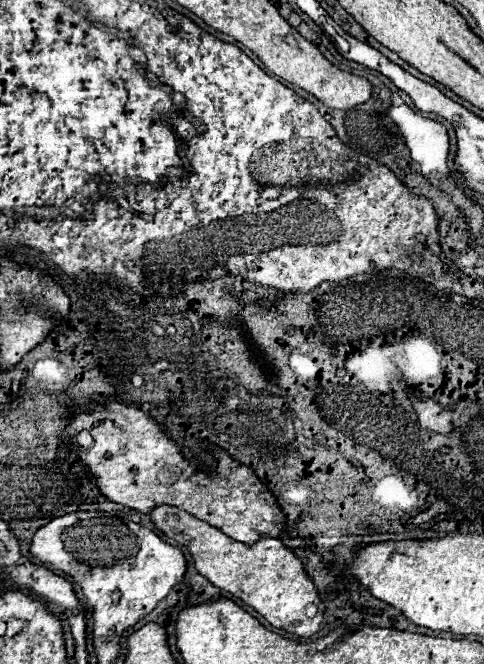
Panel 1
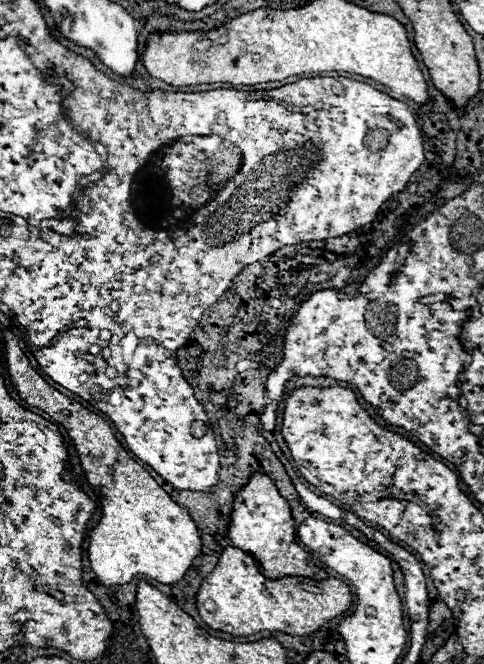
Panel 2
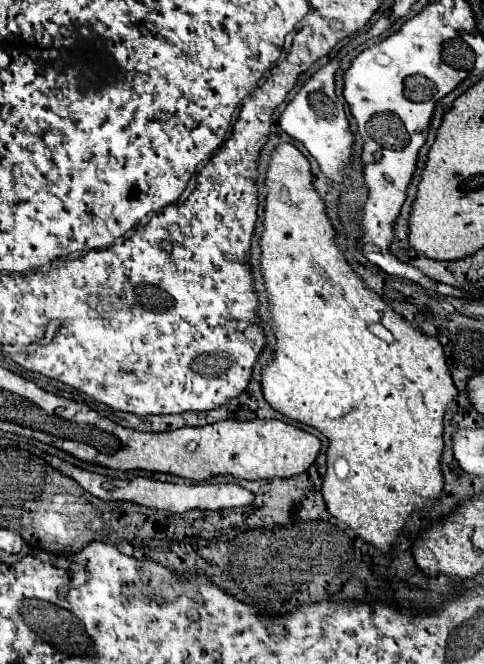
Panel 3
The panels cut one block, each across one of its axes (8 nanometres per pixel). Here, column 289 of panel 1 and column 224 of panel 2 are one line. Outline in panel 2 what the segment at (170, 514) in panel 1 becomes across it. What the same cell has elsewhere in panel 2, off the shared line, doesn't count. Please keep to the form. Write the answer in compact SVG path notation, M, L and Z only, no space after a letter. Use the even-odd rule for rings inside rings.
M236 546L224 548L224 552L218 558L218 564L202 580L200 590L196 594L196 608L202 620L210 628L234 636L248 636L260 630L278 630L292 636L304 636L316 632L324 622L346 612L350 604L352 604L352 594L342 580L332 576L320 582L312 578L298 578L298 576L268 580L258 572L254 558ZM206 600L212 600L216 604L214 612L204 608Z

